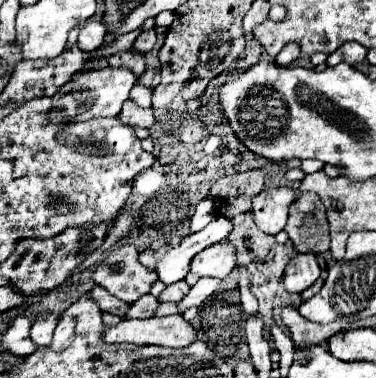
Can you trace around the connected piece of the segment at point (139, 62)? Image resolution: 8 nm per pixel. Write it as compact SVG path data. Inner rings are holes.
M129 49L129 51L121 51L121 53L115 53L107 59L107 63L111 67L127 67L135 73L135 77L139 79L145 71L145 59L141 53L137 53L135 49Z

